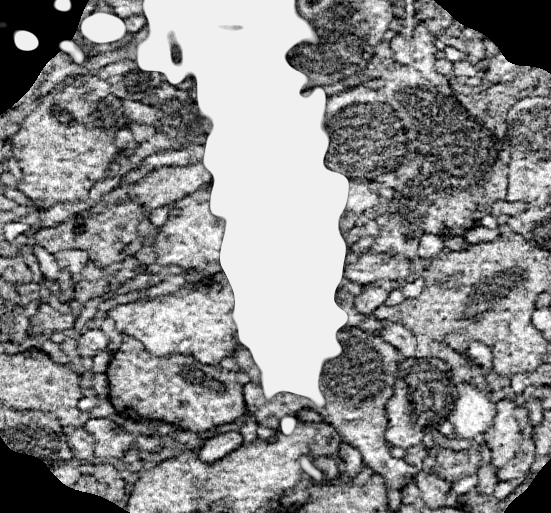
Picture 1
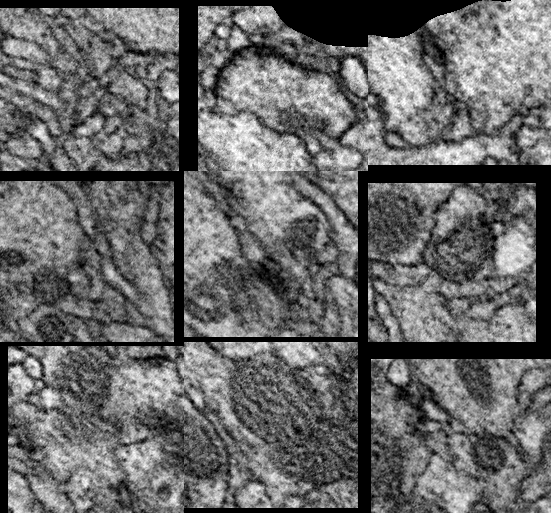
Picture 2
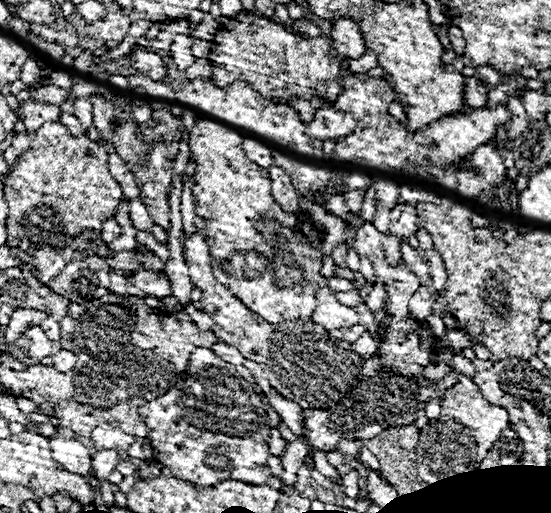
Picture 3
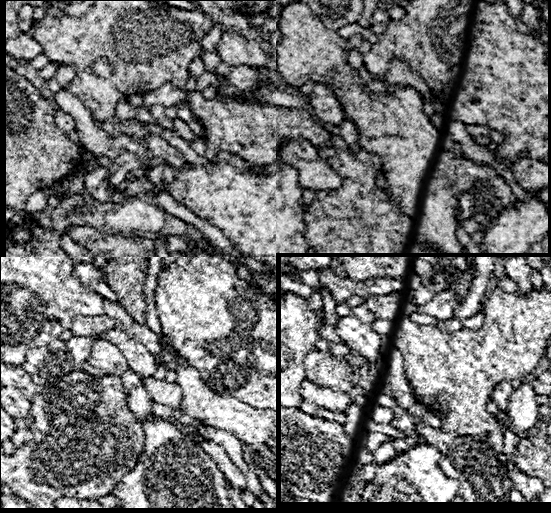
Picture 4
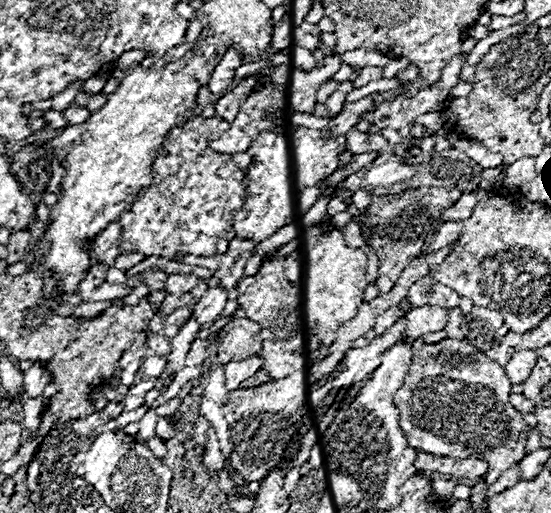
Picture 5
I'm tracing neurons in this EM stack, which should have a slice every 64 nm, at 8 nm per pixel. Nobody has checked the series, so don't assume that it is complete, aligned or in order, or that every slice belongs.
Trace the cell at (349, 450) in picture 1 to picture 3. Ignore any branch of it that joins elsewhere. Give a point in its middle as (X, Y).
(475, 93)

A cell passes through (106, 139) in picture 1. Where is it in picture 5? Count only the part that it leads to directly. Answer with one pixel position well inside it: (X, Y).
(504, 259)

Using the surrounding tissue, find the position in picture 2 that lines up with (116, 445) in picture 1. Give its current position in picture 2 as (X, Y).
(271, 17)

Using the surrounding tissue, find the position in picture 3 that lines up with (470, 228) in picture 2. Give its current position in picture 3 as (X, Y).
(495, 185)

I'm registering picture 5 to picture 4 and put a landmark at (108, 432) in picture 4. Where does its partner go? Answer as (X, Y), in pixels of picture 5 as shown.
(427, 396)

